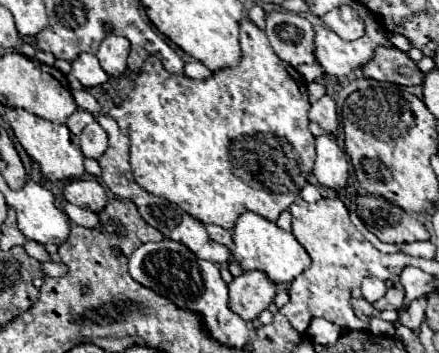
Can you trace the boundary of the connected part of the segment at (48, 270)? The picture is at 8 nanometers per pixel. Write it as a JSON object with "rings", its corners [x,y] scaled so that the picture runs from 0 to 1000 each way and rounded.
{"rings":[[[93,742],[93,771],[98,771],[98,782],[139,782],[139,776],[148,776],[148,754],[134,742],[134,748],[125,748],[125,742]]]}

